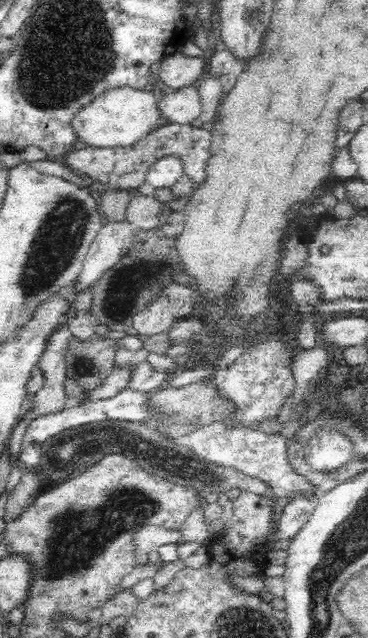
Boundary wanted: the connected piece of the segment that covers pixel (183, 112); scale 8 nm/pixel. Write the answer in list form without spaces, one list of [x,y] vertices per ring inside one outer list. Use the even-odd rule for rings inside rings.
[[[197,84],[166,94],[157,102],[157,110],[169,124],[190,125],[202,113]]]

